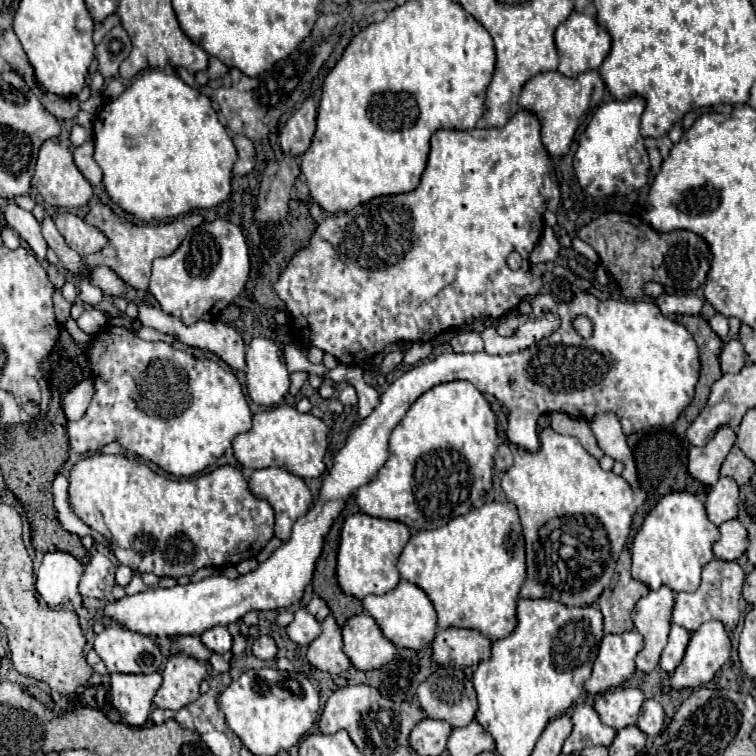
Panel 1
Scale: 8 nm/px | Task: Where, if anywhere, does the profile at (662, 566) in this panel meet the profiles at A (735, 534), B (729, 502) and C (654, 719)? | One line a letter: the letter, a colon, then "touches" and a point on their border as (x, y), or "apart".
A: touches (715, 542)
B: touches (708, 517)
C: apart

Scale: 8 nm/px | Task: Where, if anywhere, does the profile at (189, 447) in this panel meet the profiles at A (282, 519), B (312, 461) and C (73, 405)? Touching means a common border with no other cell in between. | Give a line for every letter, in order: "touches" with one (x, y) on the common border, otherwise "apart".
A: apart
B: touches (244, 431)
C: touches (89, 402)

